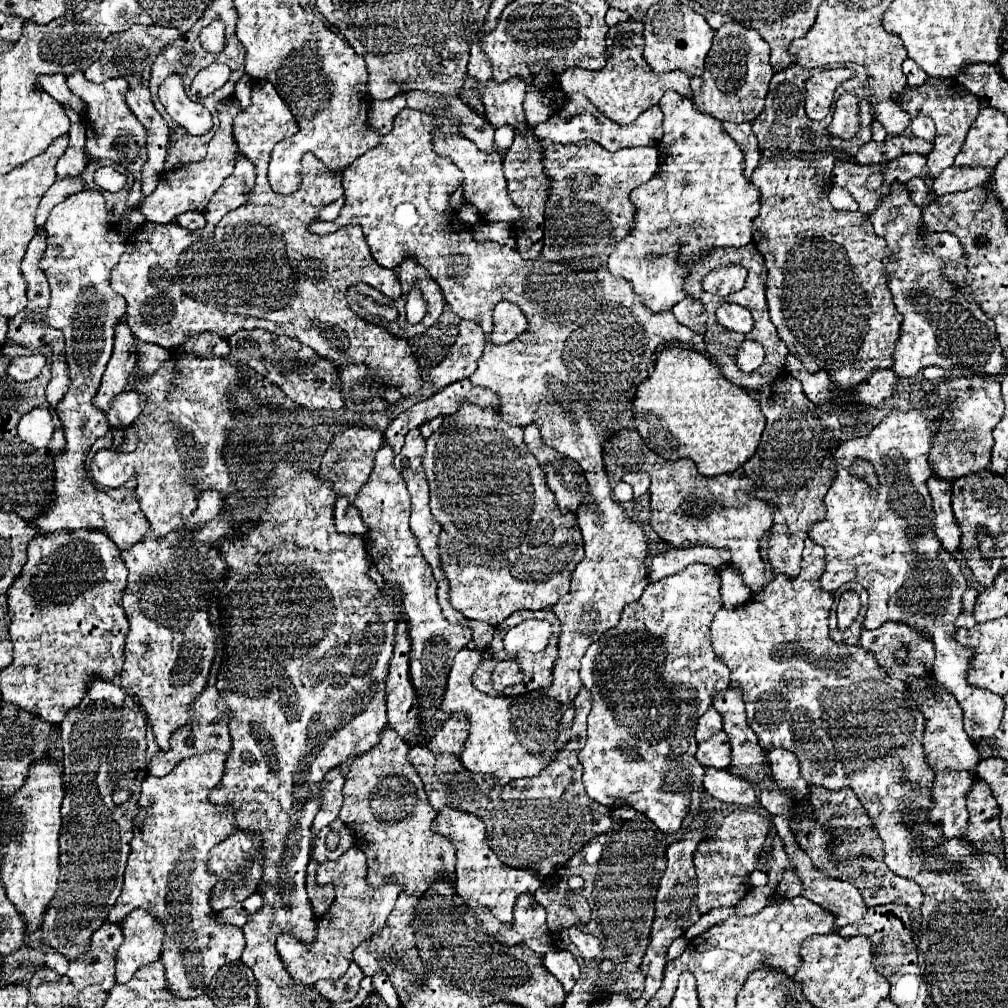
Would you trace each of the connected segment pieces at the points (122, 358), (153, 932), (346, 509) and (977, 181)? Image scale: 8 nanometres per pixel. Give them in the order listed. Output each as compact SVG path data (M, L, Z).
M122 320L116 328L116 340L114 340L114 352L106 366L106 372L102 376L102 384L94 396L94 406L102 412L108 412L112 406L112 400L128 388L128 380L134 374L136 366L136 338L130 332L128 324Z
M144 908L130 912L118 926L124 932L124 940L116 952L116 982L122 984L128 982L140 966L160 960L166 930Z
M338 496L336 506L334 506L334 518L336 518L336 530L344 532L344 534L360 534L360 536L368 536L366 524L360 518L358 508L346 500L346 496Z
M950 166L940 172L938 178L932 182L932 190L938 196L960 192L960 190L970 190L986 184L990 180L990 170L988 168L956 168Z

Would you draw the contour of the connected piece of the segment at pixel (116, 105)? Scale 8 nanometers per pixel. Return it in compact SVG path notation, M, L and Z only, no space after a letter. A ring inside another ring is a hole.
M74 72L72 76L66 78L70 90L80 96L86 104L86 154L88 158L110 158L112 162L124 166L126 170L130 170L134 174L134 186L130 190L128 196L128 204L132 204L132 208L142 202L142 188L140 188L140 174L142 168L148 160L148 152L146 152L146 138L148 132L146 128L136 120L136 116L130 112L130 108L124 102L126 90L128 90L128 82L124 78L112 78L106 80L102 84L90 82L84 78L82 72Z

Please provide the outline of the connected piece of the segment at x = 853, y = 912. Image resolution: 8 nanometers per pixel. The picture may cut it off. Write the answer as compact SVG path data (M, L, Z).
M774 816L774 826L776 826L776 832L778 832L778 836L782 838L782 842L784 842L784 846L786 846L786 852L788 852L788 856L790 856L790 860L792 860L792 866L798 870L798 878L800 878L802 884L804 884L802 896L806 896L806 898L810 898L812 902L820 904L822 908L834 912L834 914L836 914L836 928L842 928L842 926L852 924L852 922L856 922L856 920L862 920L862 916L866 914L868 908L866 908L866 904L864 904L862 894L858 892L858 888L854 888L850 882L844 882L844 880L832 878L832 876L826 876L826 874L822 874L822 870L814 868L814 864L810 862L808 854L798 846L798 842L796 842L790 826L788 826L788 820L790 820L788 816Z

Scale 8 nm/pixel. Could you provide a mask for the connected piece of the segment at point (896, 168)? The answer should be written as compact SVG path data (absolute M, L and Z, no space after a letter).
M904 154L900 158L890 160L890 164L886 164L888 168L888 182L900 182L906 184L910 178L920 176L924 180L930 178L928 168L926 168L926 156L922 154Z

